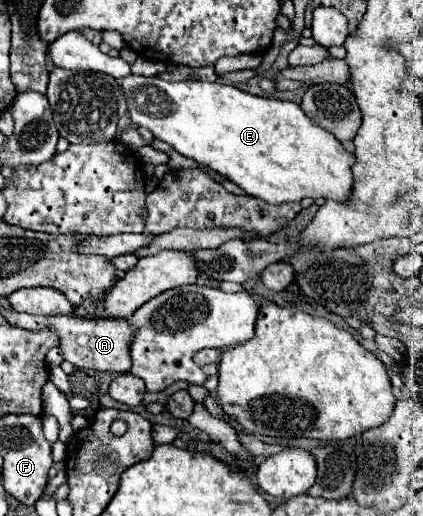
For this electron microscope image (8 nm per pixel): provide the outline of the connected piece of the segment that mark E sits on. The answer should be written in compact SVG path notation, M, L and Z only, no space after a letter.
M126 76L120 80L122 92L126 96L128 114L134 126L148 128L154 138L170 144L176 152L186 158L204 164L230 182L238 184L246 194L262 198L268 204L300 202L304 196L310 198L332 198L346 200L352 184L352 164L354 154L348 154L342 144L330 136L324 128L318 128L304 110L294 102L282 102L274 98L260 98L238 90L236 86L220 82L200 82L200 80L180 80L168 82L158 76Z

